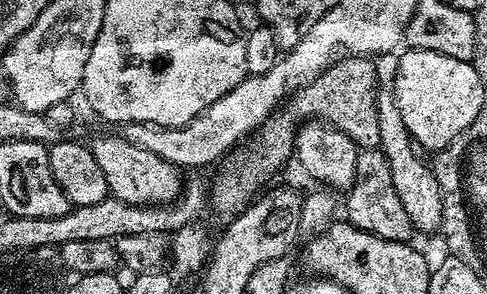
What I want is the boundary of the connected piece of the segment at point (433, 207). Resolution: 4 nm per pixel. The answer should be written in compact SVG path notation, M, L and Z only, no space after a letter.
M383 88L379 91L377 121L381 127L379 149L385 160L389 160L389 176L393 176L393 188L397 188L397 196L401 196L401 204L405 204L405 212L409 212L409 220L415 225L416 231L434 235L441 224L444 191L437 174L435 178L434 172L426 166L427 162L413 153L411 133L409 128L405 128L405 120L401 120L401 108L397 108L397 100L390 89Z

